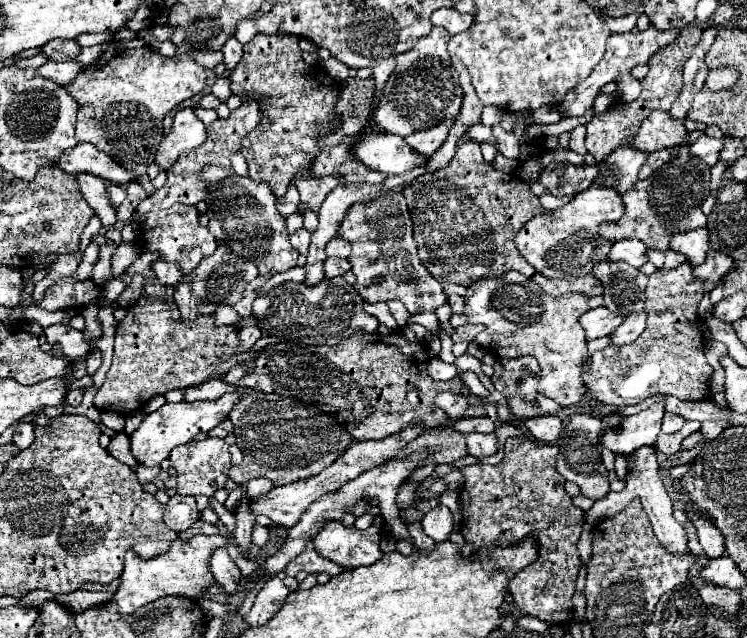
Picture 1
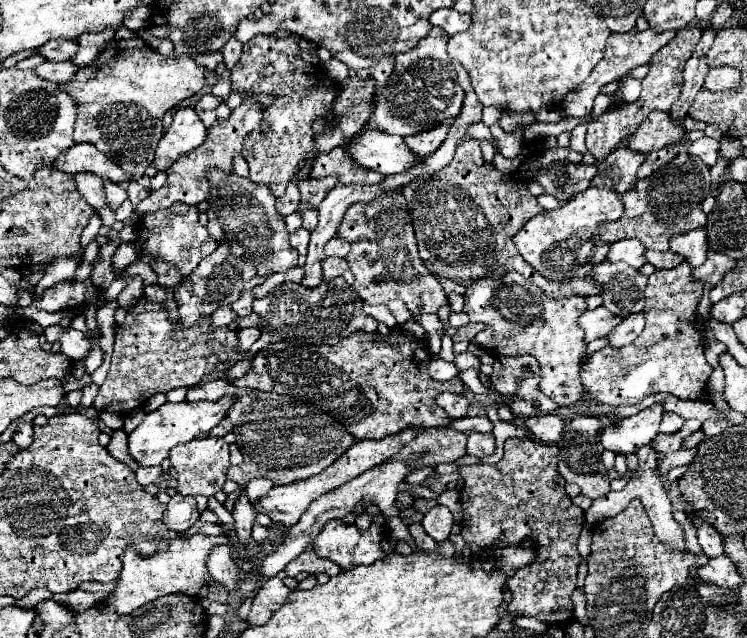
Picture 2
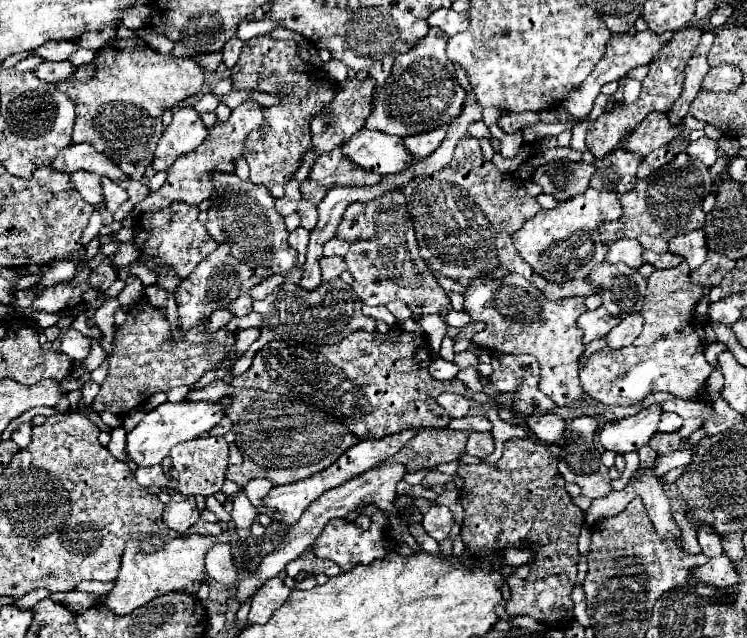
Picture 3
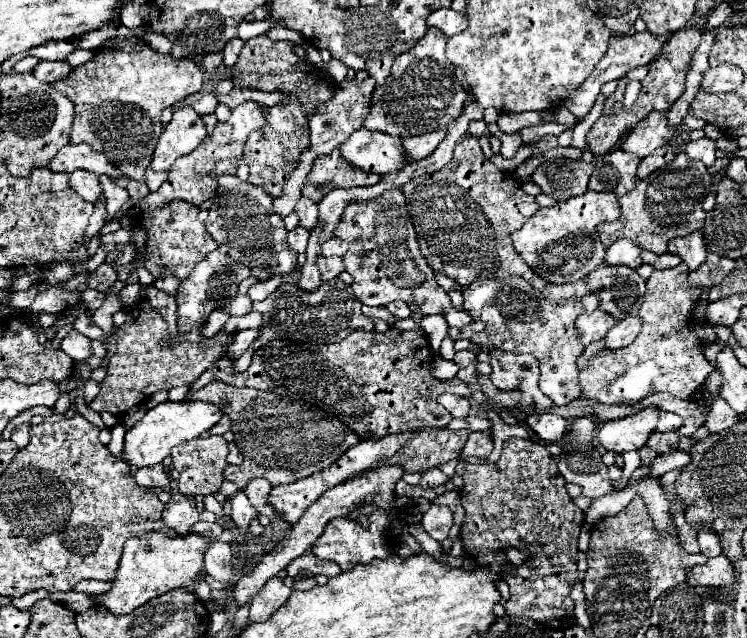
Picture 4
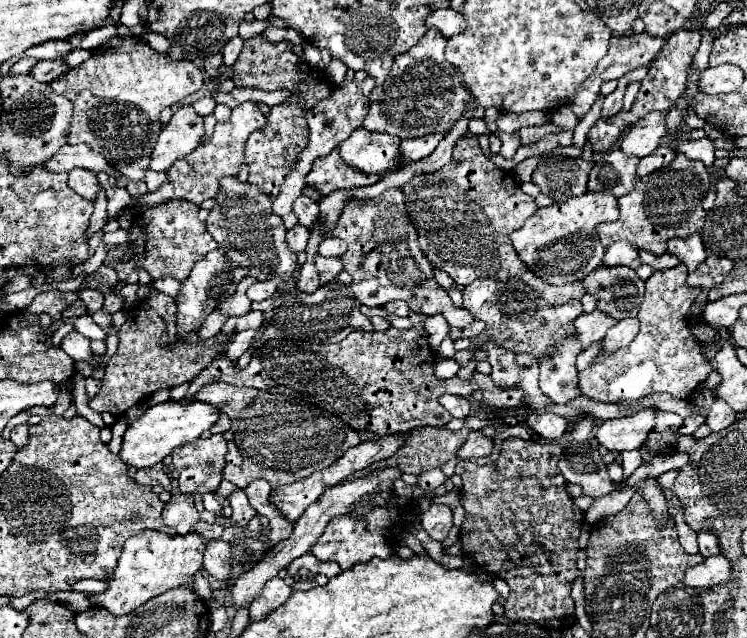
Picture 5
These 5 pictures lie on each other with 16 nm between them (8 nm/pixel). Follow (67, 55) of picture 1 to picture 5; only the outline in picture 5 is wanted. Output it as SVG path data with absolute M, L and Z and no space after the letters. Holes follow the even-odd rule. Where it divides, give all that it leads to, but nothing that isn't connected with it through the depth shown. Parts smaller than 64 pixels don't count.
M46 40L44 44L36 44L24 52L24 56L32 56L36 60L60 60L64 58L72 48L66 40Z

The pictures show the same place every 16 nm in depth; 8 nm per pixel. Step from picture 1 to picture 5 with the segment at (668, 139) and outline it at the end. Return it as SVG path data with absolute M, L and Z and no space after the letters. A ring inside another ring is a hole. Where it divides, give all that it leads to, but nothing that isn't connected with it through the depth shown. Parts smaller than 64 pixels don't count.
M650 112L648 116L640 118L636 124L632 124L622 140L620 140L620 150L628 156L648 156L654 152L660 144L660 138L666 136L666 120L662 112Z

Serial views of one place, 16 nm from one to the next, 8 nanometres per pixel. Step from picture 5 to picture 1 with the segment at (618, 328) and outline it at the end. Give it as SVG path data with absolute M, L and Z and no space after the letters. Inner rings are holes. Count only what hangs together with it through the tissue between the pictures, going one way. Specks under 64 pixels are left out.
M636 312L636 314L630 314L612 334L610 334L610 344L612 346L624 346L624 344L630 344L634 342L640 332L644 330L644 324L646 324L646 312Z

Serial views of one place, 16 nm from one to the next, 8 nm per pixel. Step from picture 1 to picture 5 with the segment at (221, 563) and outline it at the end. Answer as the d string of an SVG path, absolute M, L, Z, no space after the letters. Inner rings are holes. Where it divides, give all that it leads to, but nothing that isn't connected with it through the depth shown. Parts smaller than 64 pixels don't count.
M208 542L204 550L204 568L216 580L232 578L232 566L228 564L228 544L226 542Z

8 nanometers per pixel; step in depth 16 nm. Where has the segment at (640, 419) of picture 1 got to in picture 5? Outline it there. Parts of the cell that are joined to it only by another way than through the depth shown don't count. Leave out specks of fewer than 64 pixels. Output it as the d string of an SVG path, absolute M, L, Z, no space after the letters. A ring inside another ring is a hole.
M642 410L632 416L604 420L596 428L596 440L608 450L634 450L640 448L654 424L654 410Z

